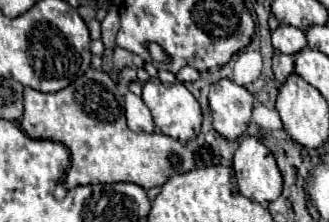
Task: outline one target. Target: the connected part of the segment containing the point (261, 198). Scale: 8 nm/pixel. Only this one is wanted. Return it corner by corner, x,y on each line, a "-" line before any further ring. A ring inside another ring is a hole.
254,136
244,138
234,152
234,172
240,192
252,202
266,204
282,192
282,176
276,160

